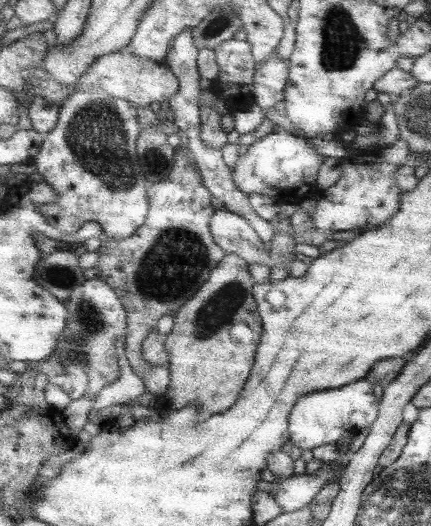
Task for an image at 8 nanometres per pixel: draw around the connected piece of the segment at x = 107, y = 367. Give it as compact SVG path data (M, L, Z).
M94 277L81 283L73 292L71 298L65 302L69 310L69 320L64 333L76 336L77 341L83 345L83 353L87 355L89 390L85 398L95 398L106 386L119 380L119 358L115 342L124 339L128 330L128 311L120 295L103 279Z

